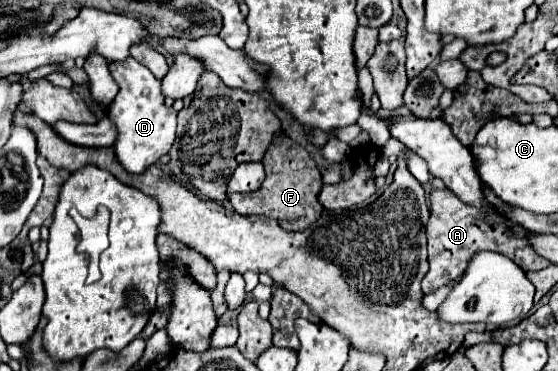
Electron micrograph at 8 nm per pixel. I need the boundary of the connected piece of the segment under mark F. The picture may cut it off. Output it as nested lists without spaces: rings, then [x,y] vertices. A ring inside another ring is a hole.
[[[280,133],[276,135],[276,141],[270,147],[270,151],[266,151],[266,159],[262,161],[262,165],[266,169],[266,179],[258,191],[228,197],[234,211],[240,215],[266,215],[276,221],[290,221],[290,223],[304,217],[304,223],[308,225],[316,223],[324,211],[324,207],[318,201],[322,175],[316,167],[316,161],[308,155],[308,151],[296,141],[292,141],[288,135]],[[280,169],[282,169],[282,177],[280,177]]]

